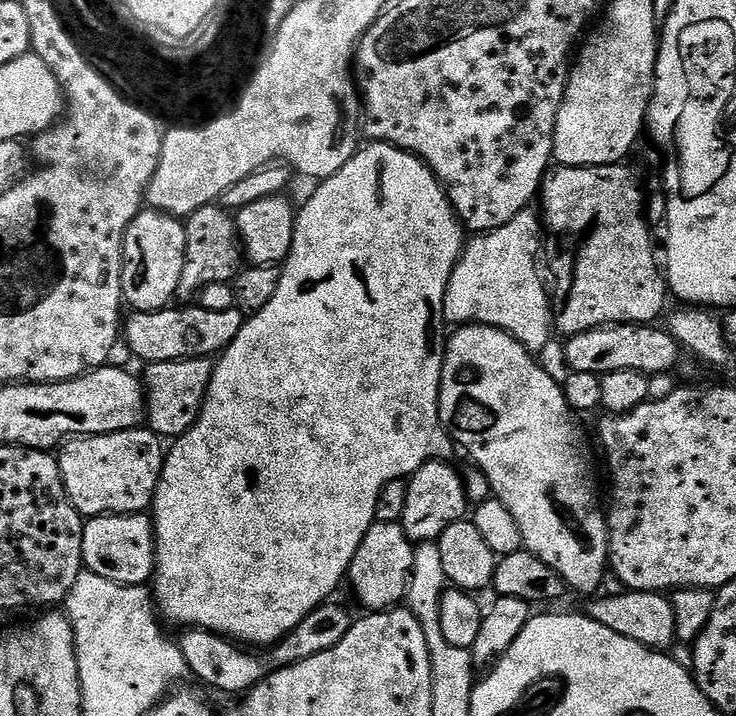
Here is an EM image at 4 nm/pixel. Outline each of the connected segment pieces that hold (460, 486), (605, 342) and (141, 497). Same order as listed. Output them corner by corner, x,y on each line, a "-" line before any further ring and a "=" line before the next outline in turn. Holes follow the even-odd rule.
447,459
427,460
407,481
406,510
398,521
404,528
409,540
416,544
429,544
439,541
446,526
465,519
470,512
470,501
465,477
-
469,507
469,508
468,508
=
607,324
604,328
594,328
567,337
563,343
564,360
569,364
567,367
571,371
592,372
598,377
610,374
614,370
638,370
649,378
655,378
663,372
670,371
679,362
680,356
682,357
680,344
672,337
671,332
651,324
=
137,426
125,432
111,432
101,436
78,436
69,439
59,449
60,473
70,502
78,509
81,517
91,518
108,515
130,515
147,513
164,469
166,448
161,437
144,426

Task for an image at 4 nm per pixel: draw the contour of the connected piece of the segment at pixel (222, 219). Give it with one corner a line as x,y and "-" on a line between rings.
219,203
207,204
194,210
194,214
187,217
184,230
185,266
182,267
176,295
181,301
188,302
191,296
192,299
199,297
200,291
206,286
231,284
236,279
242,267
242,244
238,239
233,213

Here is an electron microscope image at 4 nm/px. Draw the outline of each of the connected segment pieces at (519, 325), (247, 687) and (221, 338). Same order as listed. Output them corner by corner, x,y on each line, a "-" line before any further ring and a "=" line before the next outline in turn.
535,211
519,212
506,226
498,226
498,230
481,232
473,235
464,245
460,260
450,274
450,282
446,286
444,299
444,318
449,325
463,326
466,324
489,324
509,332
522,346
533,354
548,344
548,339
554,336
554,321
552,319
552,297
546,276
540,273
536,265
536,255
542,252
542,221
=
329,602
321,604
315,608
310,614
306,616
299,623
290,634
286,635
276,645
261,649
260,656
256,657
248,652
247,649
241,648
237,643
228,640
227,637
219,636
215,632
208,632
203,628
185,629
178,638
180,649
183,657
186,658
189,673
195,676
204,684
210,686
214,690
224,692
226,694
244,694
251,691
261,681
272,673
276,673
280,669
288,668
296,664
300,660
313,657
314,654
324,653
328,649
332,649
349,633
354,623
353,616
342,606
336,604
337,602
=
169,306
157,312
133,311
132,317
122,324
122,340
128,344
133,357
137,361
144,360
145,365
158,362
174,362
190,358
215,357
238,338
238,330
242,330
246,319
239,308
215,312
199,306

